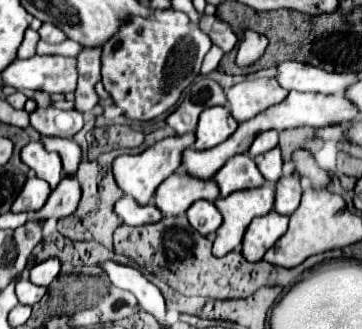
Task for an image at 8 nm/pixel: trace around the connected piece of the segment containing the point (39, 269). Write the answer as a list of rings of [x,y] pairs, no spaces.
[[[46,259],[42,263],[36,263],[32,269],[30,269],[30,281],[34,285],[42,285],[42,287],[48,287],[60,273],[60,261],[58,259]]]

